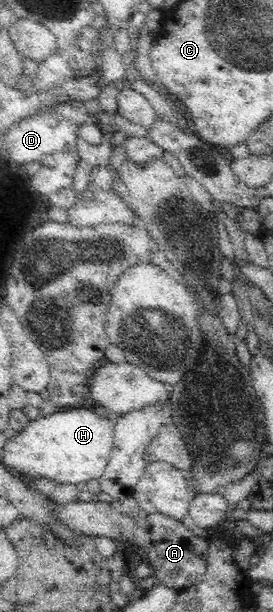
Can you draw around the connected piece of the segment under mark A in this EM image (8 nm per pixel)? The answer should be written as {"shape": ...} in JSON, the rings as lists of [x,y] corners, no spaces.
{"shape":[[[71,497],[59,504],[49,501],[47,507],[51,515],[77,534],[108,537],[142,547],[147,553],[149,565],[153,568],[154,577],[166,587],[180,591],[196,587],[204,579],[208,568],[209,545],[205,539],[186,528],[182,521],[161,513],[149,513],[146,516],[121,514],[115,511],[110,503],[95,499],[78,502]]]}

